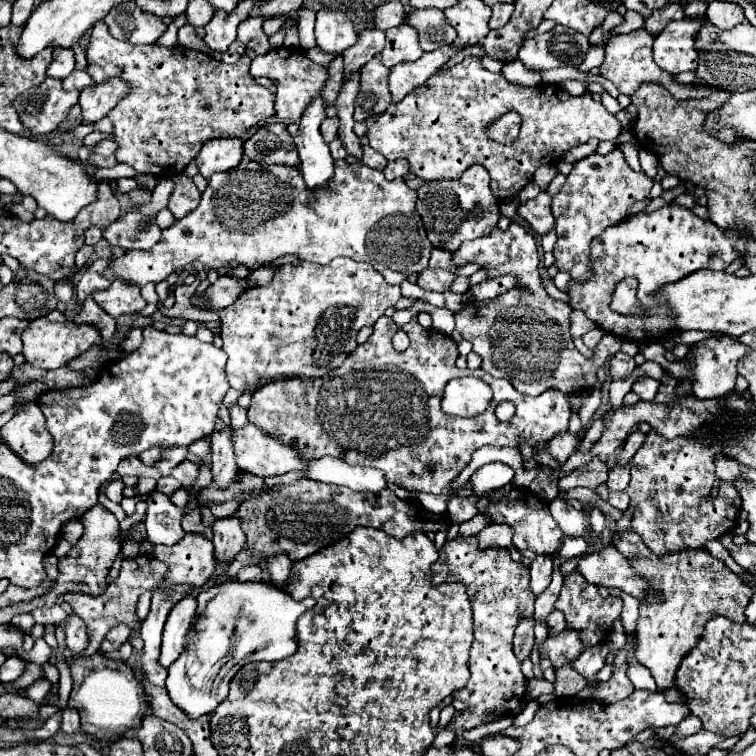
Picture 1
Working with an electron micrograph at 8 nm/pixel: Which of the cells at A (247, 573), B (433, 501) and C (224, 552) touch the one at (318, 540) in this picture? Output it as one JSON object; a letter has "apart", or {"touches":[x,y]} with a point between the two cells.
{"A":{"touches":[244,566]},"B":{"touches":[425,508]},"C":{"touches":[240,524]}}

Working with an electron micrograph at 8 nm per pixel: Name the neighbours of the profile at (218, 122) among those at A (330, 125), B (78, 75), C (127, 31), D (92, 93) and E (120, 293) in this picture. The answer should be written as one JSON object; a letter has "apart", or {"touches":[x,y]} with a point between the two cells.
{"A":"apart","B":{"touches":[90,75]},"C":{"touches":[123,40]},"D":{"touches":[121,98]},"E":"apart"}

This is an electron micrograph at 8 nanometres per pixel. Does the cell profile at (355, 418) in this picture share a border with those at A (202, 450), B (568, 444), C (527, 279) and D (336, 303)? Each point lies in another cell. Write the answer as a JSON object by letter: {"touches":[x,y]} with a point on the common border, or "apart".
{"A":"apart","B":{"touches":[557,434]},"C":{"touches":[536,395]},"D":{"touches":[320,377]}}

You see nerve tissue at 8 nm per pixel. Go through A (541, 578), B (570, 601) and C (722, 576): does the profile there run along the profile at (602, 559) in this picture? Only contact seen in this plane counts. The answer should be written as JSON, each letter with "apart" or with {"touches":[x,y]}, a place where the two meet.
{"A":"apart","B":{"touches":[586,579]},"C":{"touches":[633,567]}}

